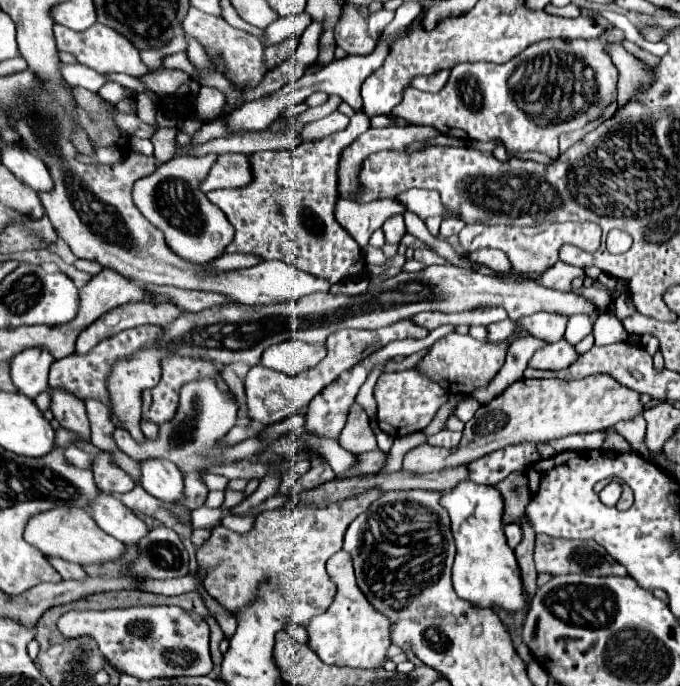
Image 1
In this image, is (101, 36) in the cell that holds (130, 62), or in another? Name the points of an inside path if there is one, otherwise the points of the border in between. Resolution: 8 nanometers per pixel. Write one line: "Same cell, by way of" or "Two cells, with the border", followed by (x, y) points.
Same cell, by way of (113, 51)

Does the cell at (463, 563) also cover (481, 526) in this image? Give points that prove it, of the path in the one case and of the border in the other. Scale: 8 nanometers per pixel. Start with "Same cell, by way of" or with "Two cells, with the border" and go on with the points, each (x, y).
Same cell, by way of (473, 546)

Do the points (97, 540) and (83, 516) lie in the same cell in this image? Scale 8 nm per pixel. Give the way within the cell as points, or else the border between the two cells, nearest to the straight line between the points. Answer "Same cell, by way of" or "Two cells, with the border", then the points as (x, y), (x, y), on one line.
Same cell, by way of (82, 532)

